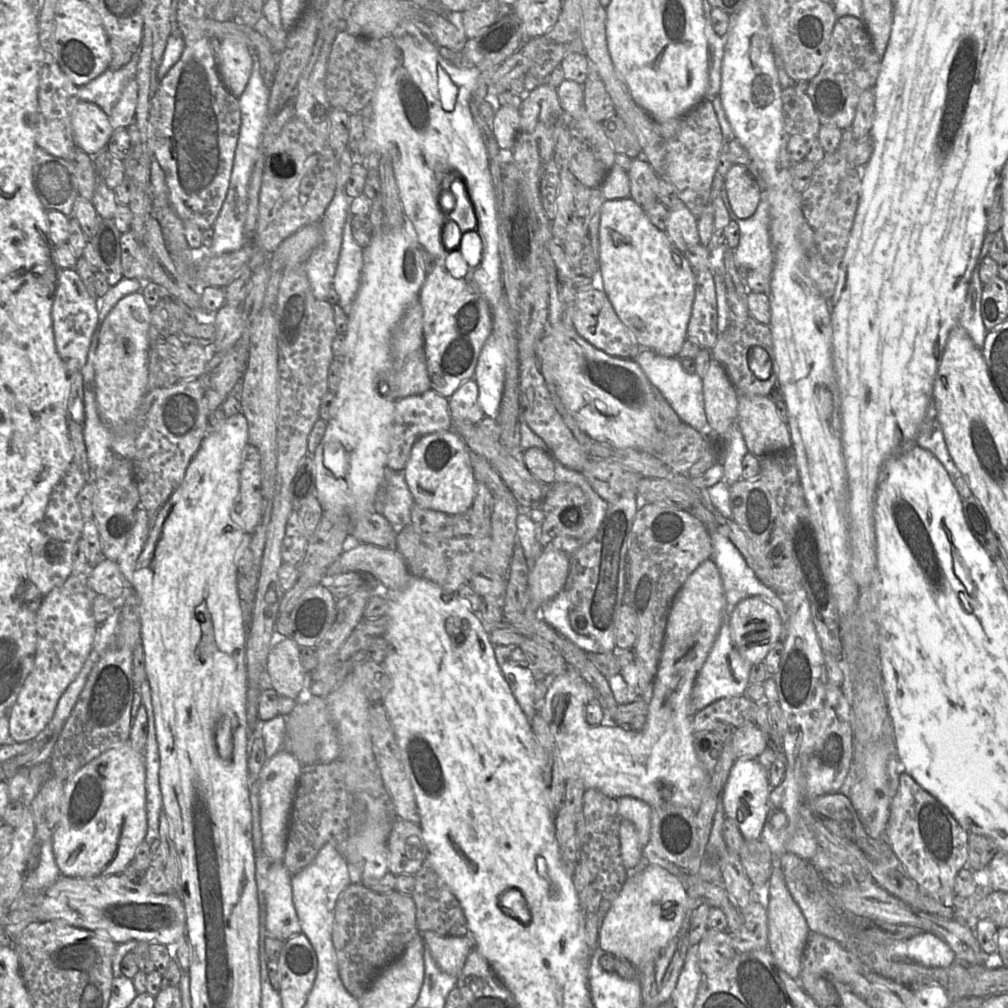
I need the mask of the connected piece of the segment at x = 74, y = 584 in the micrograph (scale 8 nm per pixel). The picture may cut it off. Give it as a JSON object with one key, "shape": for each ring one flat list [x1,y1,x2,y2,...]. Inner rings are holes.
{"shape":[[73,573,67,581,43,596,36,611,37,642,32,670,22,689,9,710,9,732,17,743,32,742,48,726,53,718,58,701,69,684,76,678,89,657,98,630,92,612,94,594,88,586,86,573]]}

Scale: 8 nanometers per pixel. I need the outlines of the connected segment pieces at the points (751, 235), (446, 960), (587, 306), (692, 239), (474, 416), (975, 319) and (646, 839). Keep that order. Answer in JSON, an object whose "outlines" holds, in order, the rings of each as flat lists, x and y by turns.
{"outlines":[[[722,191,721,198,732,221,739,226,740,240,733,251,733,261,737,268,758,271,770,275,773,270,773,244,770,237,770,213,768,201,760,201,754,214,741,219,732,211,726,192]],[[430,931,421,934,438,967,447,974,459,976,474,949,473,938,470,935,444,937]],[[593,288,575,293,573,326,580,337,611,356,635,359,642,349,615,313,603,290]],[[685,205,676,210,669,210,665,232,682,253,700,243,697,217]],[[474,379,463,382,448,398,452,423,467,421,478,423,485,414,479,404,479,389]],[[976,267,970,279,958,321,958,324,964,328,974,345,979,349,982,348,987,334,980,309,982,288,983,283,979,278]],[[632,796,617,799,617,811,621,819,629,820,635,826,639,842,644,849,650,842,652,808,646,802]]]}

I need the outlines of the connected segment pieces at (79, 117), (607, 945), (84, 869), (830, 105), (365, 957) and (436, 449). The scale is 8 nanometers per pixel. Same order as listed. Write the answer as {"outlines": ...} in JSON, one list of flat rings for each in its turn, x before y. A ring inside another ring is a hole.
{"outlines":[[[79,100,71,124,77,147,90,156,106,149,113,133,110,117,96,104]],[[648,864,641,872,627,876,601,923,598,947,603,952,623,956,640,970,646,964,655,963,668,942,678,935,689,907,690,899,681,876,675,876,659,865]],[[129,740,126,743,111,748,99,757,92,760,90,763,77,771,68,781,64,784,60,820,57,829,52,835,52,845,55,861,62,876,68,877,97,877,108,876,114,874,122,874,125,868,133,863,133,859,137,847,145,841,147,833,147,812,146,812,146,769,145,757,143,753,139,753,133,749]],[[853,16,837,19,825,61,819,73,808,82,806,92,821,126,832,125,845,130,852,125,862,93,875,86,880,60,863,20]],[[359,882,349,884,337,900,332,933,339,975,349,994,360,999,380,971,400,957,418,934,411,895,397,890,377,893]],[[453,430,420,437,412,446,403,474,414,503,423,508,457,515,468,512,474,501,477,483,470,452,463,439]]]}

